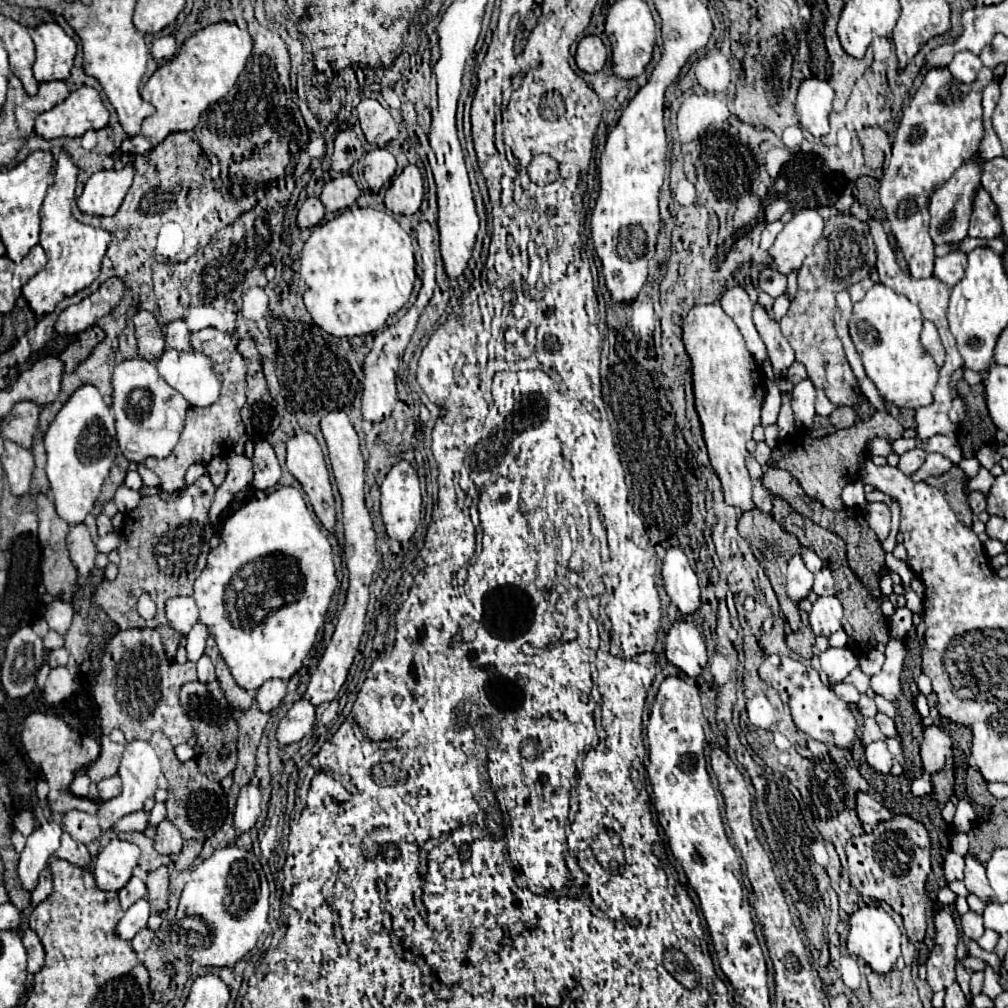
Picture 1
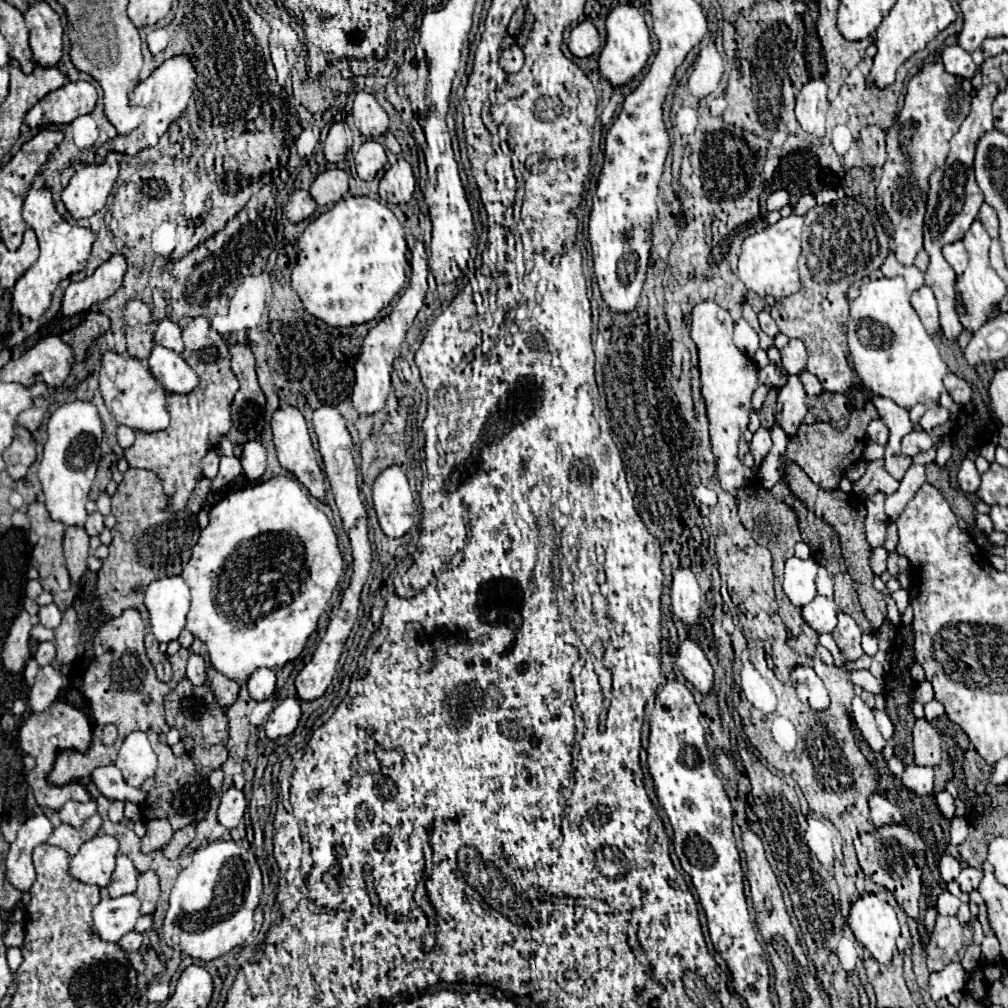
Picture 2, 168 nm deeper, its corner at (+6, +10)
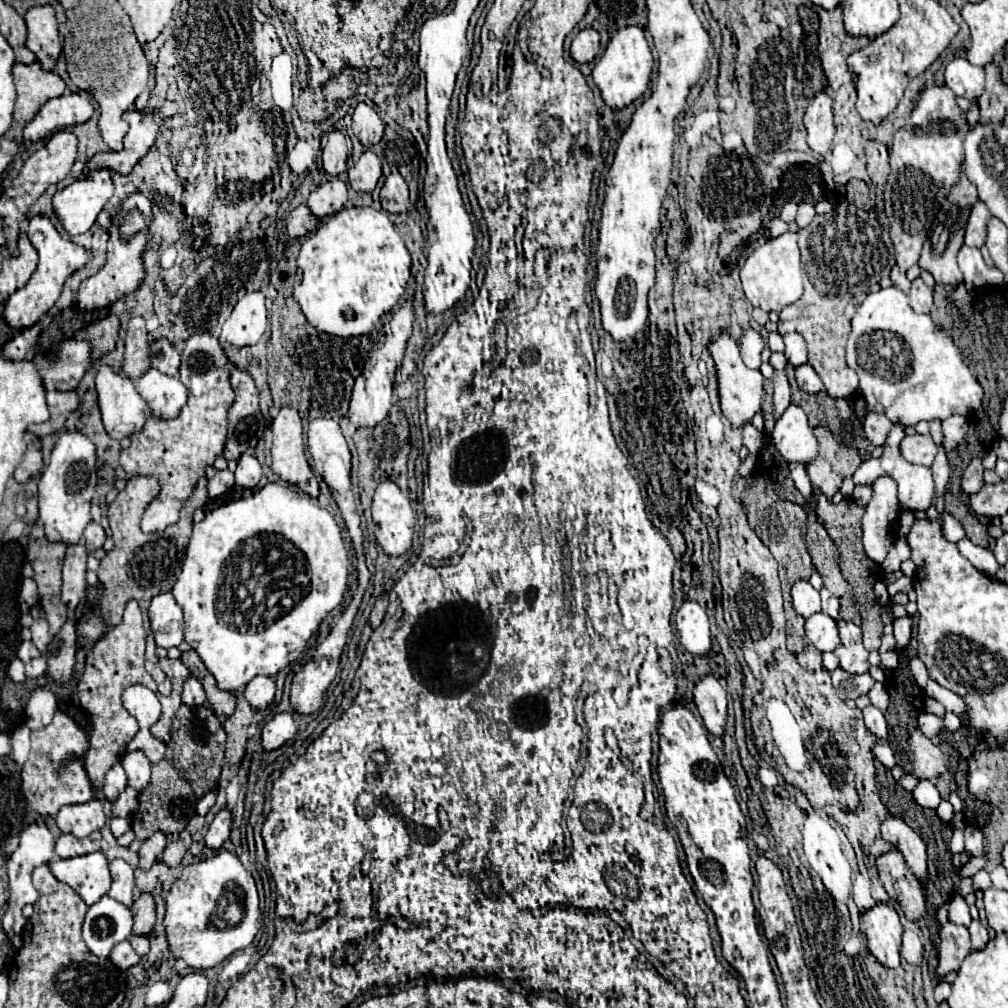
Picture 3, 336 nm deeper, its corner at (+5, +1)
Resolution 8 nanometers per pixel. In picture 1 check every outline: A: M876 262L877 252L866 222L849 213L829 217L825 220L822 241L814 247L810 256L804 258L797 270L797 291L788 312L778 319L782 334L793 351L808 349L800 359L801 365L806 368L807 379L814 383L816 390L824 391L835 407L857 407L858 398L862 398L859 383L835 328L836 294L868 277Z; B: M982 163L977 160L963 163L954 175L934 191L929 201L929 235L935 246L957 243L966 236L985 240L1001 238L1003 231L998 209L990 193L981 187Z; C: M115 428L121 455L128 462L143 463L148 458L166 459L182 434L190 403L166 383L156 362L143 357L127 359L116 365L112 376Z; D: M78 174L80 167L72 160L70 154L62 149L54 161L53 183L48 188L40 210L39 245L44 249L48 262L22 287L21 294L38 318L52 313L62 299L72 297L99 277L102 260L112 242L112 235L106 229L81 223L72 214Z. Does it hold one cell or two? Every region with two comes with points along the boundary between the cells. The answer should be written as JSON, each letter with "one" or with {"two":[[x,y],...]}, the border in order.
{"A":"one","B":{"two":[[980,186],[972,197],[967,235]]},"C":"one","D":"one"}

